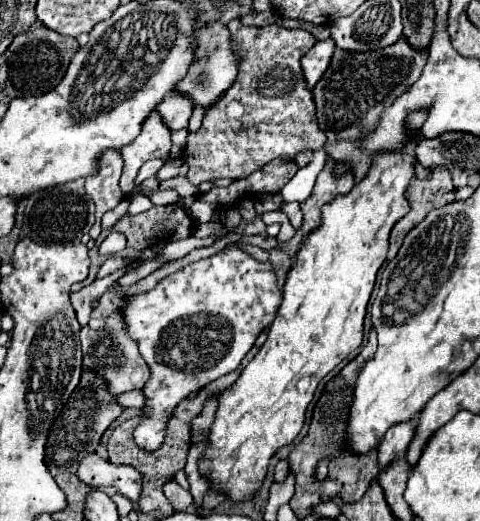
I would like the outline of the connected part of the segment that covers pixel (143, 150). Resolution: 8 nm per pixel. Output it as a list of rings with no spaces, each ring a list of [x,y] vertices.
[[[152,112],[144,122],[142,134],[128,146],[120,148],[124,158],[124,172],[120,178],[120,188],[128,196],[134,190],[134,178],[140,166],[154,158],[164,158],[172,148],[172,132],[164,124],[164,118],[158,112]]]

